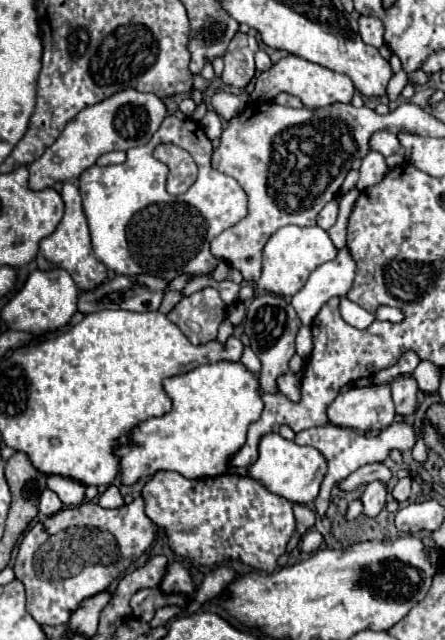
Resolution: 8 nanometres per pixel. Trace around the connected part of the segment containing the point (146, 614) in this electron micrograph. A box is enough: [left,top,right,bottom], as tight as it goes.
[131,587,187,623]

